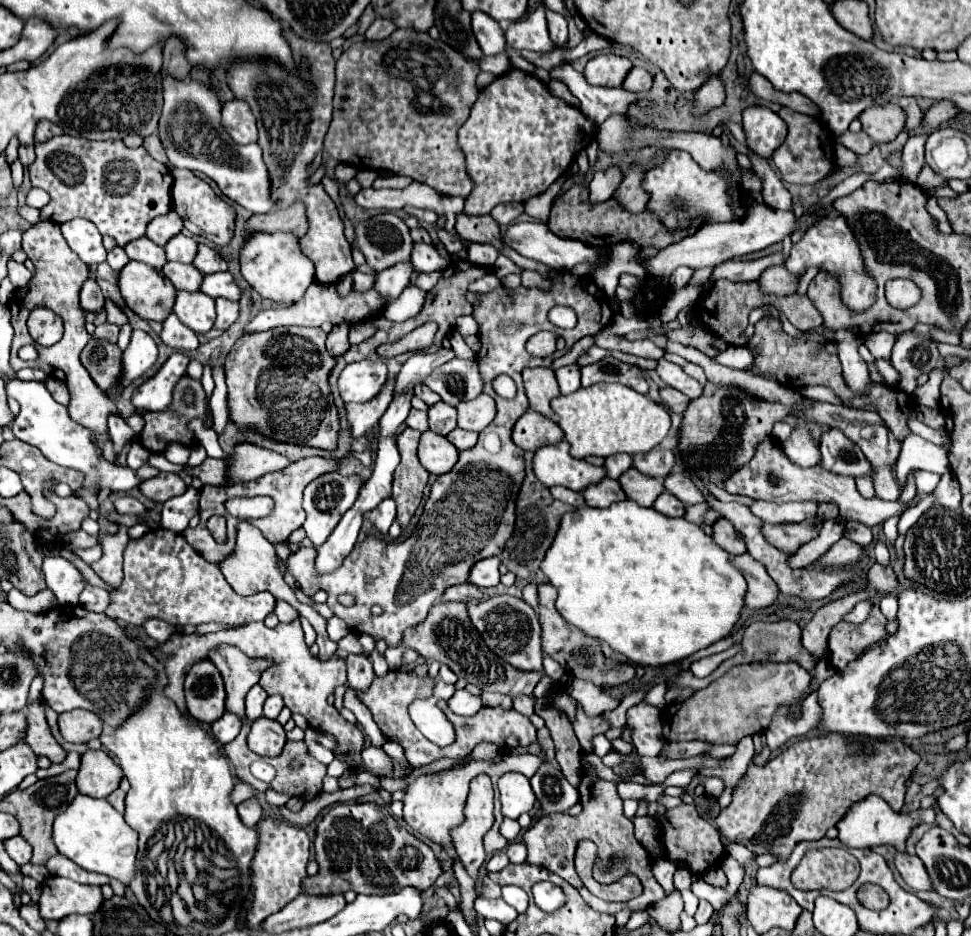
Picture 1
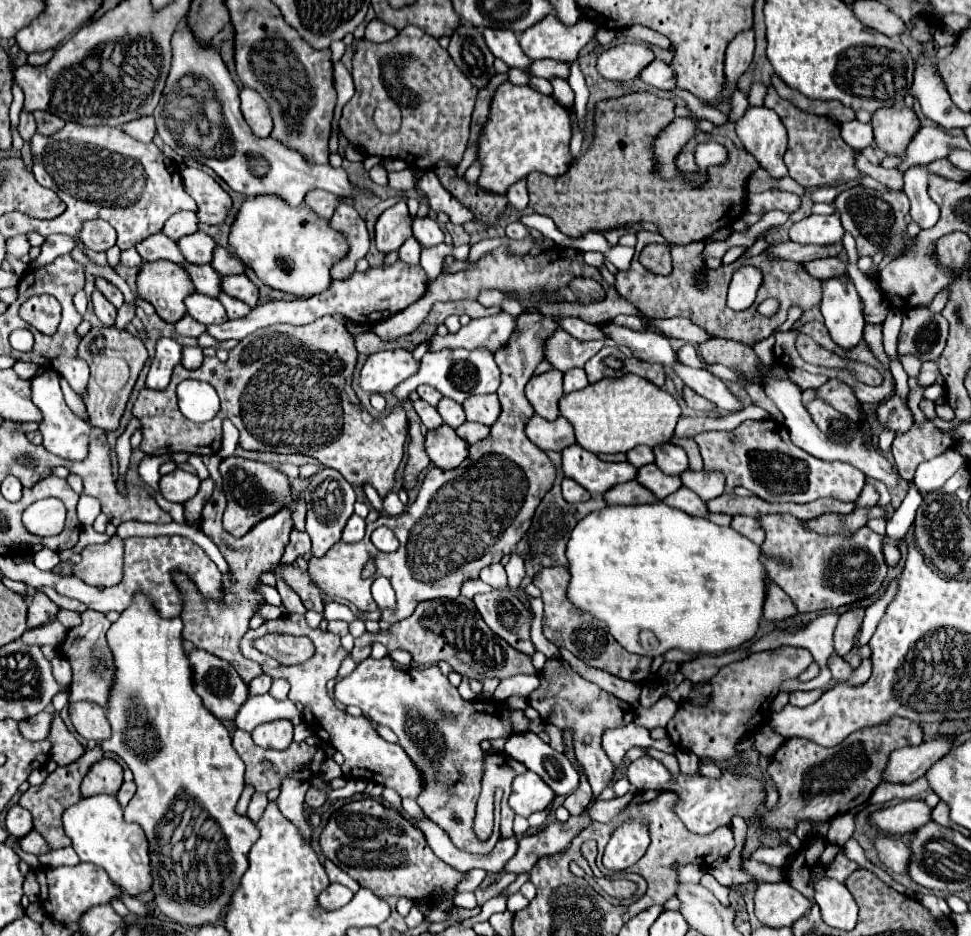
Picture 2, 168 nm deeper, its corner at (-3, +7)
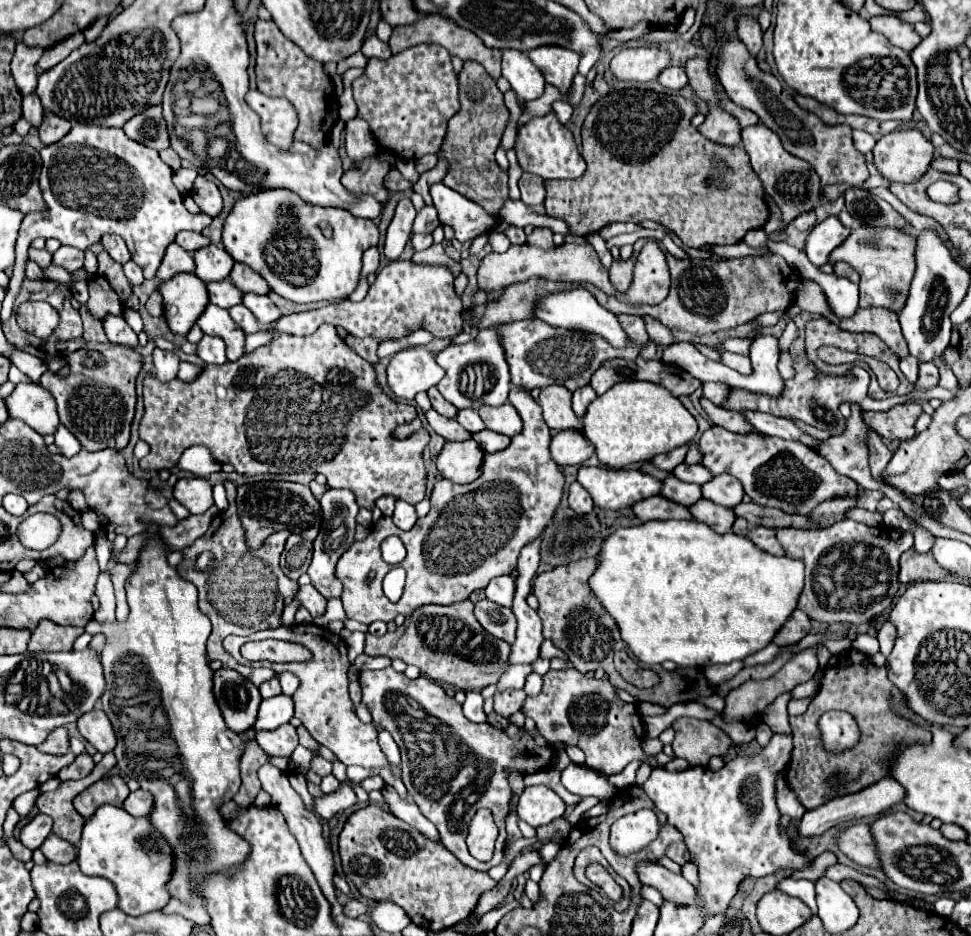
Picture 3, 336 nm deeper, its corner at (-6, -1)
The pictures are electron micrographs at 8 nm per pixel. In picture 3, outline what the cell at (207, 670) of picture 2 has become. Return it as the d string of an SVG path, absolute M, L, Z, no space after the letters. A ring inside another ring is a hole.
M218 669L214 671L212 691L224 721L232 731L242 733L254 725L262 697L250 679L232 669Z

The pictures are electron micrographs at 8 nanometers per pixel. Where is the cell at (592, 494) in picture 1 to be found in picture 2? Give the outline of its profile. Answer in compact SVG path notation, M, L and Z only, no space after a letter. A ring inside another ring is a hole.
M629 481L629 483L621 483L621 487L613 487L613 491L607 491L605 501L609 505L647 505L647 503L657 503L655 495L645 489L641 483L637 481Z

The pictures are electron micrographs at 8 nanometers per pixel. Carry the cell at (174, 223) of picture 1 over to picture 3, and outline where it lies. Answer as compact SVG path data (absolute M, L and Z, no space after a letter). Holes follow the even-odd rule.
M180 231L180 235L176 235L176 243L186 249L186 251L196 251L200 247L206 247L210 243L208 237L204 237L202 233L194 233L194 231Z

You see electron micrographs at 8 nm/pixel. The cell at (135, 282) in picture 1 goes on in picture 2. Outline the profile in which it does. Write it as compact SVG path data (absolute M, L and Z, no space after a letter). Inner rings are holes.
M171 261L145 263L137 275L139 297L149 301L157 315L167 323L177 323L183 319L185 297L195 291L193 281L183 265Z

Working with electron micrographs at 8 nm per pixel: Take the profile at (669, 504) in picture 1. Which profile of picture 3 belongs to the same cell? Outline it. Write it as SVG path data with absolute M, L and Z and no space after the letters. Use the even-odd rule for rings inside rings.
M700 499L694 503L694 507L688 509L692 513L692 517L696 521L702 521L706 523L708 527L712 527L716 533L728 533L732 529L732 523L734 523L734 513L732 509L726 509L726 507L720 507L708 499Z

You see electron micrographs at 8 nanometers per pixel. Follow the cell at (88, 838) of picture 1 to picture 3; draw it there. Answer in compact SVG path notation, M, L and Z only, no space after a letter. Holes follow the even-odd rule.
M102 805L96 809L96 813L84 823L82 827L82 837L80 837L80 847L78 847L78 865L80 871L84 875L98 875L98 877L106 877L116 885L118 891L118 907L122 911L126 911L128 915L144 915L156 909L162 909L168 899L170 893L166 891L166 881L170 879L172 873L172 849L170 845L164 841L164 837L154 831L148 823L146 817L132 817L128 815L122 807L114 807L114 805Z

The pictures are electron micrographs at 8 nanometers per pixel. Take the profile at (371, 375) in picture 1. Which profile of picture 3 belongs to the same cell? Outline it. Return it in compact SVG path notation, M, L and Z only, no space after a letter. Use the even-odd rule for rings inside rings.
M422 347L416 349L402 349L398 351L388 367L386 367L386 379L388 389L398 399L414 399L416 393L428 391L430 387L438 385L438 381L444 377L444 369L434 361L434 355Z

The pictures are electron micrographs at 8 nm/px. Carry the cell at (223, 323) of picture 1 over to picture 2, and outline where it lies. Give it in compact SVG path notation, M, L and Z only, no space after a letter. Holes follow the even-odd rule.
M221 293L217 299L219 299L219 301L223 303L223 307L227 309L229 319L241 319L241 317L245 317L245 315L251 311L249 305L245 305L243 301L237 301L235 297L229 297L227 293Z

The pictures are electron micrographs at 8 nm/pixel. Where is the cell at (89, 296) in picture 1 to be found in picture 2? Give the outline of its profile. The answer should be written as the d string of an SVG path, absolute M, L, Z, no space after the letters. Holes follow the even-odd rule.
M93 291L93 309L95 309L95 315L97 319L107 325L107 327L113 327L115 325L115 317L117 317L117 309L99 293L99 291Z

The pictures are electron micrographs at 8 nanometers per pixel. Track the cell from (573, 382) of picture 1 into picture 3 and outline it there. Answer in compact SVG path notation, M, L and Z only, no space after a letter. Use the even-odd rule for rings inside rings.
M590 385L576 389L576 391L572 393L572 407L574 407L574 413L576 413L578 417L582 417L584 411L586 411L586 407L588 407L588 403L592 403L594 399L596 399L596 391L594 391Z

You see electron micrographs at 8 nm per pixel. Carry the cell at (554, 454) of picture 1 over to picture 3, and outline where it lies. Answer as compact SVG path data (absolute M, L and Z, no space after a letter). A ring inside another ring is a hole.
M582 465L578 469L578 483L590 493L594 505L612 511L630 507L640 499L660 493L660 481L636 469L612 471L608 467Z

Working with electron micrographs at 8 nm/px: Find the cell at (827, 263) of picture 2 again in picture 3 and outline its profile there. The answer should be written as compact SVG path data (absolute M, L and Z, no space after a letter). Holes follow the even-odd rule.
M836 263L834 265L834 275L838 275L838 277L848 277L848 279L852 279L854 283L858 283L858 273L848 265L848 263Z

